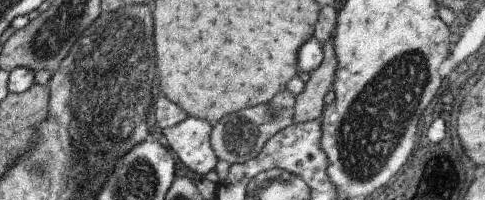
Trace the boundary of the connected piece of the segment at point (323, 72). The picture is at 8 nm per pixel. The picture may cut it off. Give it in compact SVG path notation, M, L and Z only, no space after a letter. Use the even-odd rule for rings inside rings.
M334 33L324 41L323 59L320 65L309 73L302 93L295 97L293 105L293 123L301 124L318 120L325 107L324 95L331 88L335 70Z

